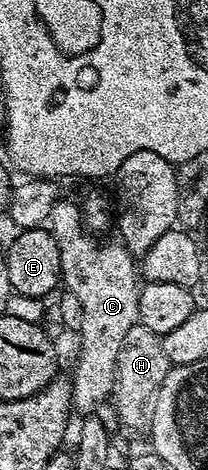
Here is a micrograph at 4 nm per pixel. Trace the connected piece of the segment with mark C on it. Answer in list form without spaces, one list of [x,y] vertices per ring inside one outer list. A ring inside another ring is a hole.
[[[65,199],[59,200],[52,205],[52,211],[48,220],[48,230],[51,231],[56,237],[56,245],[60,249],[60,269],[62,270],[62,283],[65,290],[72,297],[76,297],[76,301],[80,301],[80,313],[82,314],[82,320],[78,326],[78,360],[74,363],[74,375],[69,376],[70,380],[70,398],[72,400],[72,407],[75,412],[86,411],[82,413],[90,413],[93,407],[98,407],[102,402],[104,404],[111,398],[111,391],[113,389],[114,371],[117,369],[117,354],[120,353],[120,345],[123,344],[124,333],[127,333],[128,329],[131,329],[134,324],[138,323],[138,293],[140,290],[140,271],[136,266],[135,256],[130,254],[130,250],[127,249],[126,244],[121,241],[113,241],[114,243],[101,243],[101,238],[95,237],[93,234],[84,232],[84,220],[82,217],[82,210],[77,202],[68,203]]]

